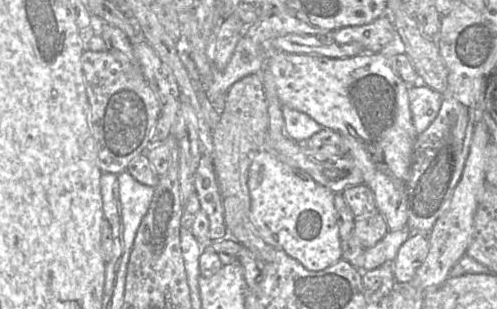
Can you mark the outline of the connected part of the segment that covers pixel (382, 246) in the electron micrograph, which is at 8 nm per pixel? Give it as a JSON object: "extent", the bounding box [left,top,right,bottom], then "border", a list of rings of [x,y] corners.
{"extent":[363,227,412,271],"border":[[[409,227],[388,231],[373,247],[365,249],[363,271],[375,269],[385,262],[393,262],[400,246],[412,234]]]}

